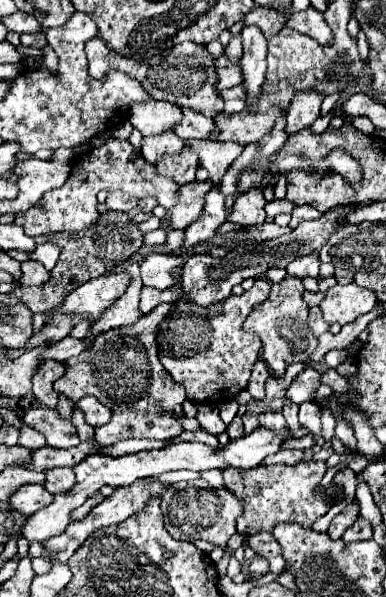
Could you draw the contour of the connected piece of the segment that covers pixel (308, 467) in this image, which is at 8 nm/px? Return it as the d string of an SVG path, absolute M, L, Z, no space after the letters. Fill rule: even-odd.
M303 460L295 466L271 466L271 468L259 466L251 470L225 468L223 470L225 486L235 496L245 500L245 510L237 520L237 532L243 536L271 532L271 528L279 522L297 522L309 528L331 508L327 494L317 490L325 470L327 470L325 462L315 460Z

